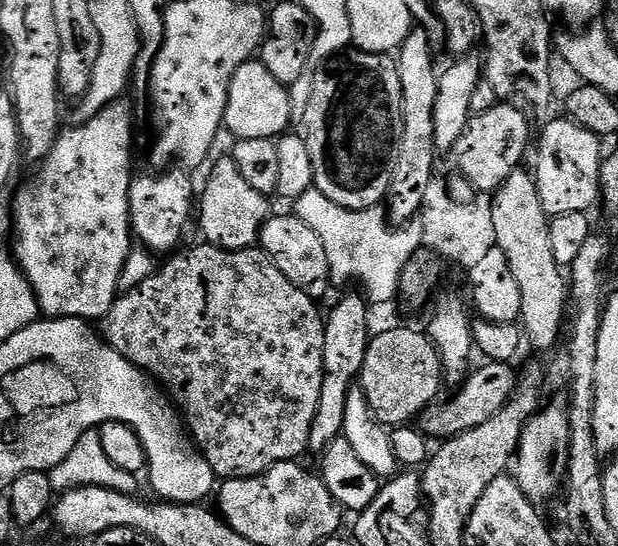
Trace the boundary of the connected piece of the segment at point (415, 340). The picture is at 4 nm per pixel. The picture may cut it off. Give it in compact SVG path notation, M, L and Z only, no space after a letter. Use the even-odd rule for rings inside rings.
M385 329L370 340L363 359L359 388L365 392L374 418L382 425L400 427L410 424L414 420L412 417L420 418L442 396L441 385L441 356L424 332Z

